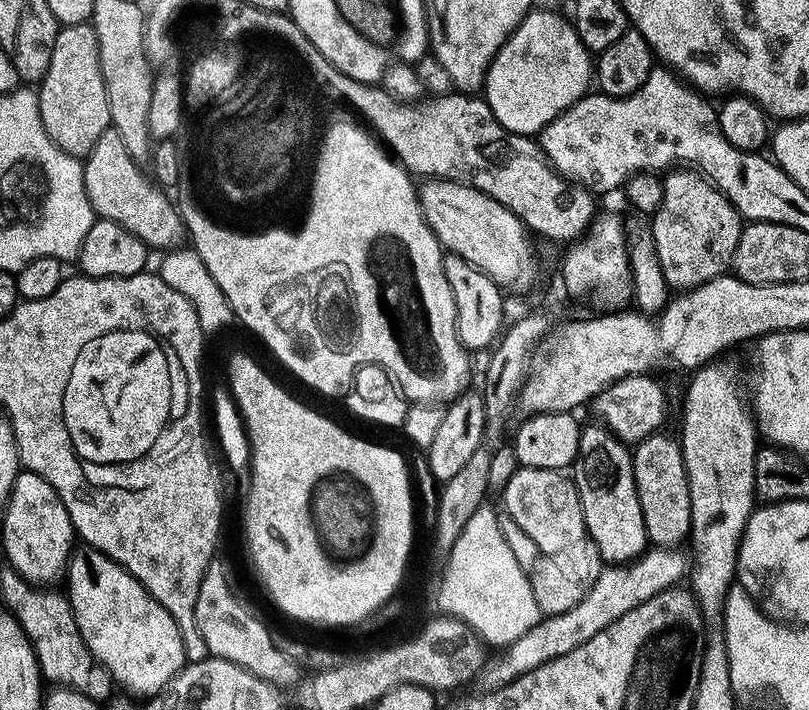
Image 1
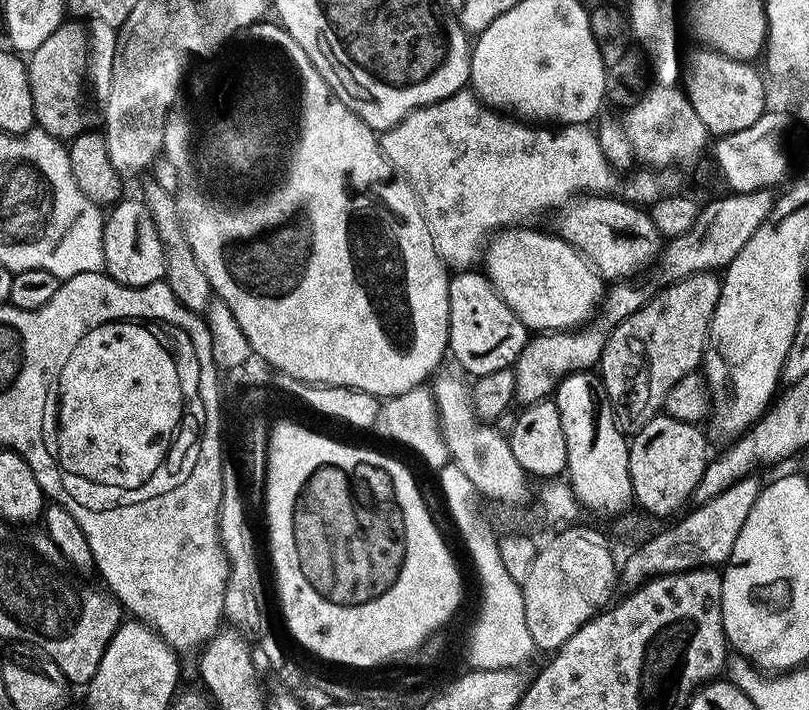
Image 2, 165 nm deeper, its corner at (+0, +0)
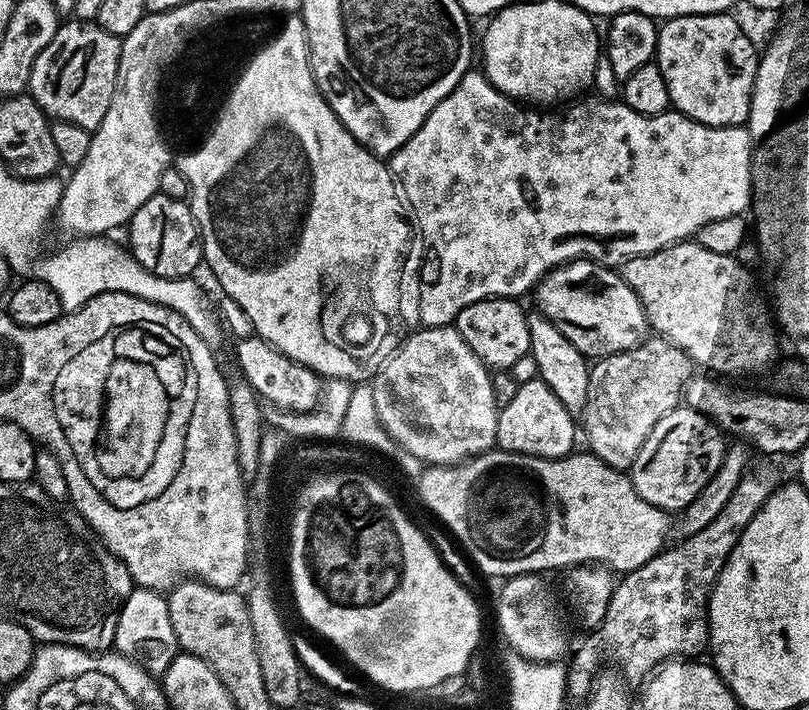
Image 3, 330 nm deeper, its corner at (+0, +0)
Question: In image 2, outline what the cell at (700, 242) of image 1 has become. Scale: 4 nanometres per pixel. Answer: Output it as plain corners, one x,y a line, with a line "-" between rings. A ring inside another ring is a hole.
699,272
685,280
676,280
661,288
608,335
598,375
612,403
616,424
625,434
640,432
646,422
661,415
670,390
686,374
701,367
721,283
715,272

